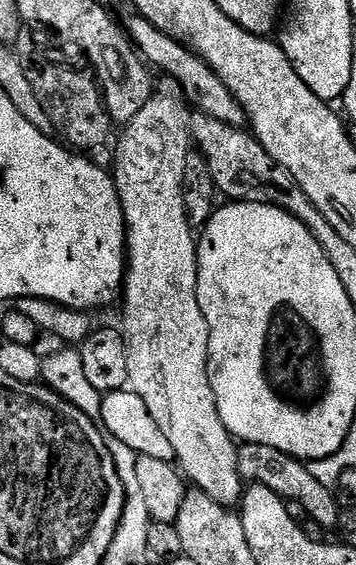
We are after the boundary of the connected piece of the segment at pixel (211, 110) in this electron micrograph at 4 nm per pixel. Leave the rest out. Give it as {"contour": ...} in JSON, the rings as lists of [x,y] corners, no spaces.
{"contour":[[[132,16],[128,26],[126,24],[126,34],[133,47],[142,55],[143,61],[153,62],[158,69],[165,70],[168,73],[165,75],[183,88],[185,98],[199,113],[206,114],[214,120],[222,120],[224,124],[231,126],[243,127],[245,125],[246,119],[242,104],[234,100],[230,88],[226,88],[226,84],[222,84],[222,80],[218,80],[214,71],[200,57],[192,53],[185,43],[171,38],[154,24],[150,24],[139,16]]]}

